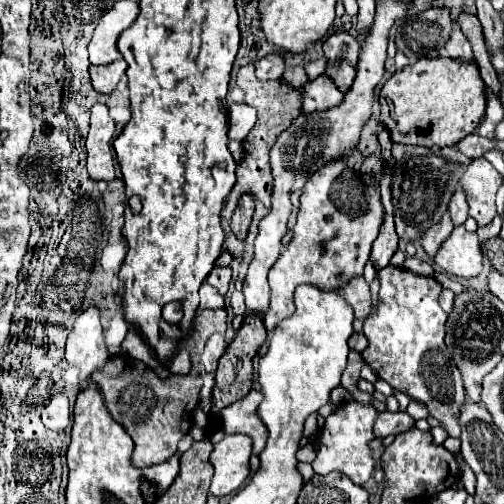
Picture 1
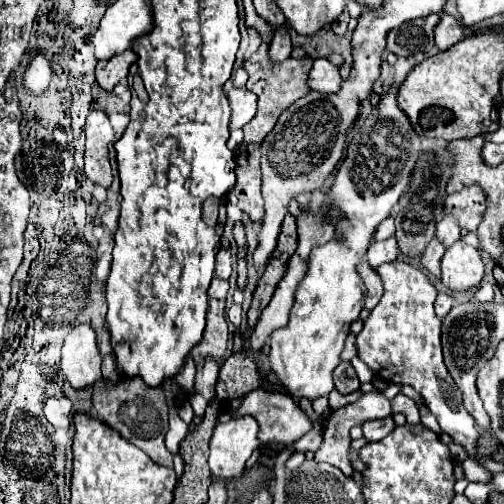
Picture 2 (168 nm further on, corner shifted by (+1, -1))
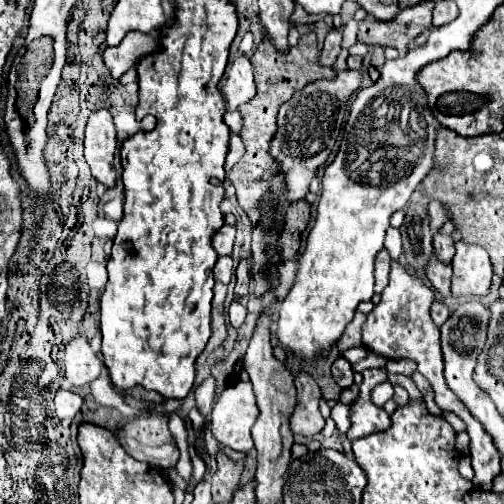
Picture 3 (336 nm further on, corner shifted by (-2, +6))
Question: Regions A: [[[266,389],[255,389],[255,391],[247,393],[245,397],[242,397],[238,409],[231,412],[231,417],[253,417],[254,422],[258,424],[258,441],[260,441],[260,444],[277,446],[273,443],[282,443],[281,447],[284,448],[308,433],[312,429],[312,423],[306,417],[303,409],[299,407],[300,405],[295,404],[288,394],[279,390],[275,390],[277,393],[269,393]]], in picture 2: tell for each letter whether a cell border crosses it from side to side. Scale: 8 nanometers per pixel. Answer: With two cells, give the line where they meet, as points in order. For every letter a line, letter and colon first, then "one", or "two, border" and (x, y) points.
A: one

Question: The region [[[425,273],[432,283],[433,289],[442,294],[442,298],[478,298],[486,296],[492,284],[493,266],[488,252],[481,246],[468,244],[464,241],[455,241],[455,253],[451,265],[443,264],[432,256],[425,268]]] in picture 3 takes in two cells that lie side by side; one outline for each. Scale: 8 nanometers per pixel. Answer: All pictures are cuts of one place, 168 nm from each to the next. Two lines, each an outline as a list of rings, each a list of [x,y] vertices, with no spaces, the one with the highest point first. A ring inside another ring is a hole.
[[[455,241],[451,267],[452,297],[478,298],[488,294],[492,284],[493,266],[484,248],[464,241]]]
[[[432,256],[428,265],[425,268],[425,273],[432,283],[433,289],[442,294],[442,298],[448,298],[451,296],[451,279],[453,271],[451,265],[443,264],[436,257]]]

